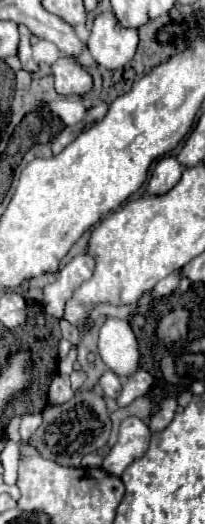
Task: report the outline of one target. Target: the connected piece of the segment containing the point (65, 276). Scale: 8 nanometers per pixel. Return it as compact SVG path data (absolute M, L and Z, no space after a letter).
M79 254L75 256L55 278L53 284L43 288L43 304L45 304L45 312L49 316L61 318L63 316L63 308L65 302L71 298L73 290L77 290L85 280L91 278L93 274L93 258L89 254Z

